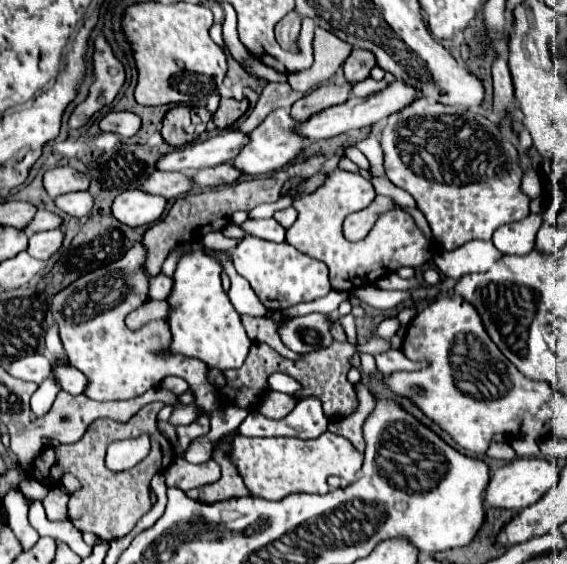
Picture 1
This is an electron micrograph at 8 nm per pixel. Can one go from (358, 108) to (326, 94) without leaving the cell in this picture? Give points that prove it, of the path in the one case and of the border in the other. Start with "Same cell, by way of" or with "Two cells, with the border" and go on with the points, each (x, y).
Two cells, with the border (297, 123), (307, 120), (311, 115), (319, 113), (319, 111), (323, 111), (327, 107), (344, 103), (351, 95)

